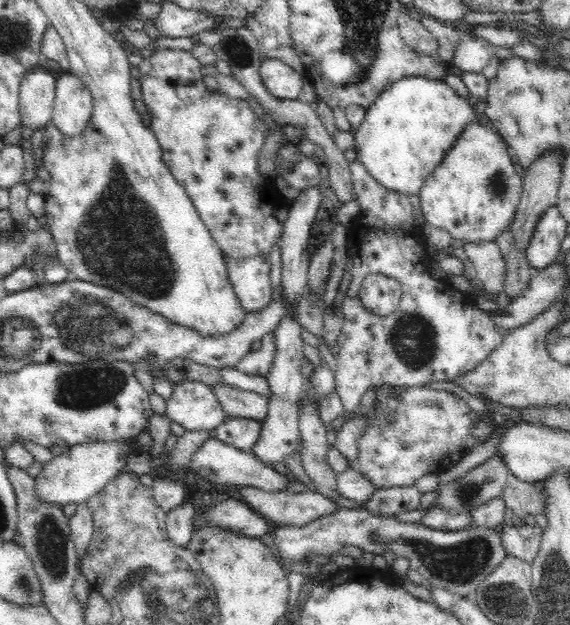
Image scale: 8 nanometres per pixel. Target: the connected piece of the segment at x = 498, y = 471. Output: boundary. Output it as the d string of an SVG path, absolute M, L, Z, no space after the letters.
M495 453L487 461L471 469L463 479L451 485L441 485L441 493L436 501L443 510L472 511L488 500L502 496L509 475L511 472L507 463L501 458L501 454Z

